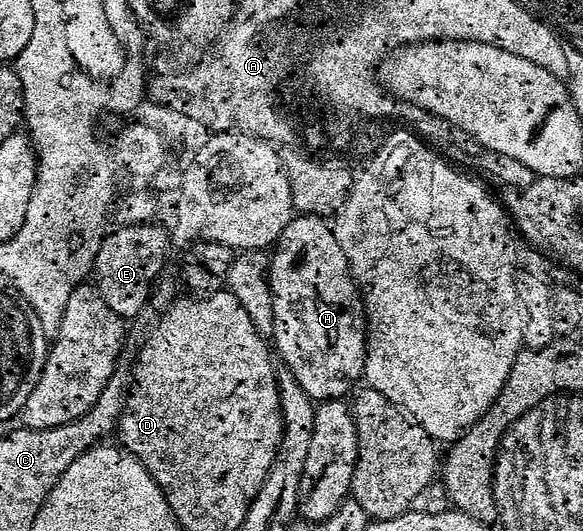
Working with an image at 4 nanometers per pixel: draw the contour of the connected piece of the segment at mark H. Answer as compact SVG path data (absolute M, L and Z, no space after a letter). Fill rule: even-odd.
M297 215L294 222L275 241L276 253L271 253L270 256L274 306L274 330L271 339L280 343L283 367L292 371L302 390L306 390L306 394L316 402L344 398L349 395L348 391L353 391L352 383L356 379L359 381L364 371L366 347L364 301L358 298L356 281L352 278L342 246L336 241L335 231L323 223L326 224L318 216Z

